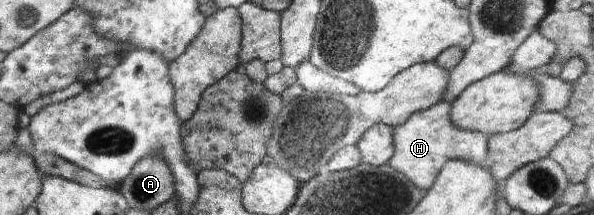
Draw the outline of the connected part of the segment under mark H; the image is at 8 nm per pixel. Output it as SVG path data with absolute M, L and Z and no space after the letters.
M439 101L427 110L414 113L405 124L394 127L394 156L388 162L395 170L402 172L415 186L427 190L435 182L435 174L445 166L445 160L471 161L485 167L487 135L481 131L459 128L450 118L453 108L449 101Z

